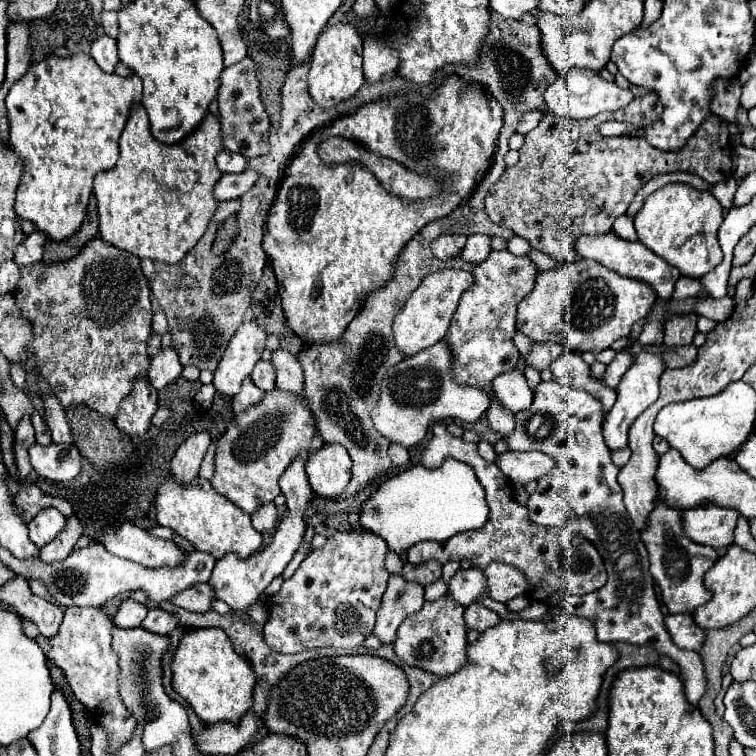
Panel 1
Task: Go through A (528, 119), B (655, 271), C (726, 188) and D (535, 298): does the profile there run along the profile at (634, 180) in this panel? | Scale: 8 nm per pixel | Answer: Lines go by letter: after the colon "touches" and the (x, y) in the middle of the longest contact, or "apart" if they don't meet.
A: touches (538, 123)
B: touches (587, 233)
C: touches (723, 180)
D: touches (567, 263)

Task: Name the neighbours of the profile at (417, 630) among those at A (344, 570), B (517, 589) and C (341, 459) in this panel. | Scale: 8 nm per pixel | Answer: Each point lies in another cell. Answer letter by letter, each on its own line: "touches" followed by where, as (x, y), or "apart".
A: apart
B: apart
C: apart

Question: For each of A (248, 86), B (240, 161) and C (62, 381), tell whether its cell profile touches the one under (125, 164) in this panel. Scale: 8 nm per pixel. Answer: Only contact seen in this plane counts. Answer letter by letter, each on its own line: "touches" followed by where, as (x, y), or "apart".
A: touches (221, 131)
B: touches (216, 164)
C: touches (120, 248)

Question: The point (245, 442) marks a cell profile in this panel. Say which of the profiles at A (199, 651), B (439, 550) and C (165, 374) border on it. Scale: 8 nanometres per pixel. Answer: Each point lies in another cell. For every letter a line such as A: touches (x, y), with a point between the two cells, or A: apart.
A: apart
B: apart
C: apart

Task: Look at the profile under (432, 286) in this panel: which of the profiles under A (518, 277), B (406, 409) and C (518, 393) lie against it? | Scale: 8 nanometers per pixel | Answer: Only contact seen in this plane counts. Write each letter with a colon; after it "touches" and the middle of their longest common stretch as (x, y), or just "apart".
A: touches (459, 303)
B: touches (424, 349)
C: apart

